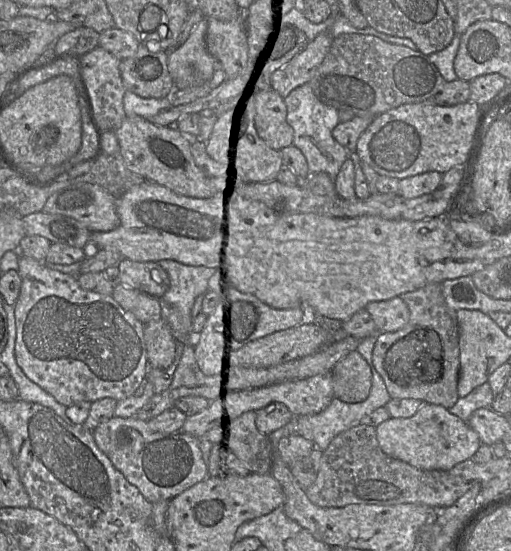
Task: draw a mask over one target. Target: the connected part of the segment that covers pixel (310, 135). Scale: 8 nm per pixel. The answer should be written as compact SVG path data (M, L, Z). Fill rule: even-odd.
M309 83L295 89L286 100L290 124L296 132L294 145L306 155L311 174L325 172L335 180L342 164L351 156L350 151L333 138L333 129L340 123L338 110L323 104Z

